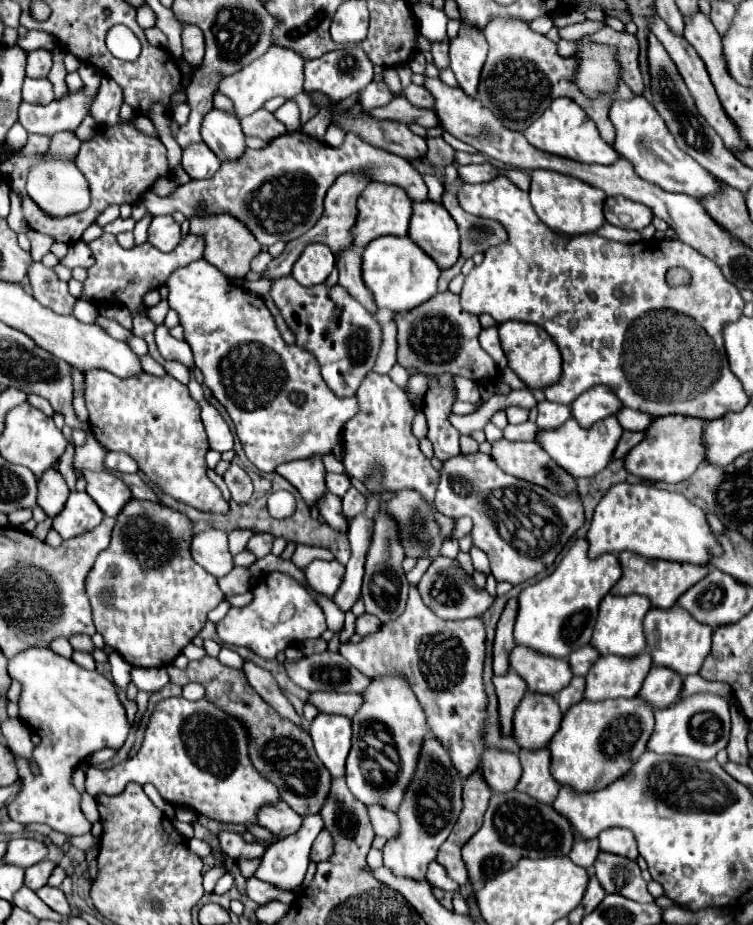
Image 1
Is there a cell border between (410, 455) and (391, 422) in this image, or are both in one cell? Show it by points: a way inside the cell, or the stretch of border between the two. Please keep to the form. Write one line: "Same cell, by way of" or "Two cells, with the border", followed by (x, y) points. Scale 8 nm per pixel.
Same cell, by way of (407, 452), (401, 425)

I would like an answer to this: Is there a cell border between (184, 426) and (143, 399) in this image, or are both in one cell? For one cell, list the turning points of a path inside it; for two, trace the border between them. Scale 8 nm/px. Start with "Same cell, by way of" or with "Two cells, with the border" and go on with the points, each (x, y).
Same cell, by way of (166, 410)

